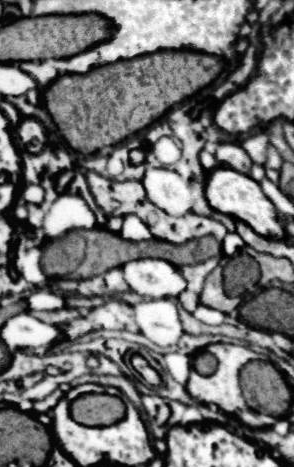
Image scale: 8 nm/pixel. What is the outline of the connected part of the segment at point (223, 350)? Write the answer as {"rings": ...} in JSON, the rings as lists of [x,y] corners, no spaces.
{"rings":[[[210,344],[206,346],[208,352],[212,352],[218,360],[218,370],[210,376],[200,376],[196,374],[194,370],[190,372],[190,378],[186,382],[186,390],[190,392],[190,396],[196,400],[196,402],[202,402],[202,404],[216,404],[218,408],[222,408],[224,412],[228,414],[234,414],[238,420],[242,420],[246,426],[252,426],[252,428],[268,428],[276,422],[276,418],[268,416],[268,414],[260,414],[252,408],[248,408],[248,404],[244,402],[242,398],[242,392],[240,392],[240,384],[238,384],[238,372],[240,368],[250,362],[250,360],[260,360],[264,358],[262,354],[256,354],[254,350],[246,348],[246,346],[238,346],[238,344]]]}

